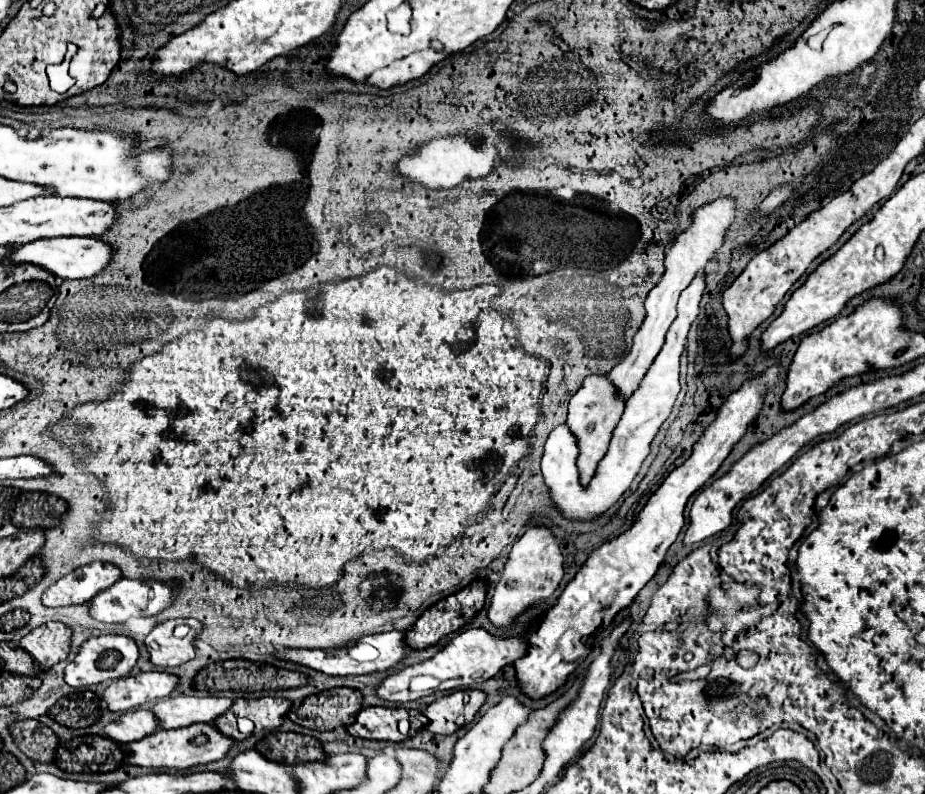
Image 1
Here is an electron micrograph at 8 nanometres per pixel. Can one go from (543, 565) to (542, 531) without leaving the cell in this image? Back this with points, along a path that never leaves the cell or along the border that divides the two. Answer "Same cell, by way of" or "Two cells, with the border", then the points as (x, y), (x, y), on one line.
Same cell, by way of (538, 562)

